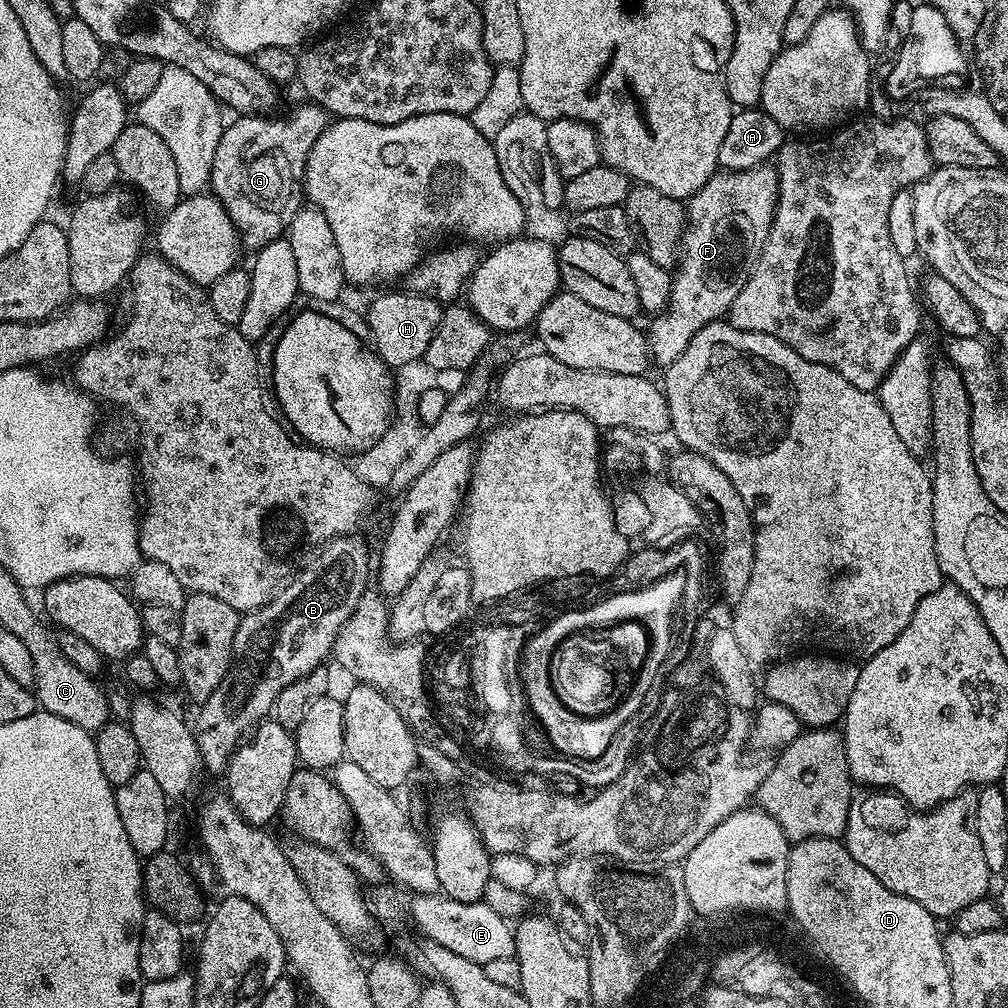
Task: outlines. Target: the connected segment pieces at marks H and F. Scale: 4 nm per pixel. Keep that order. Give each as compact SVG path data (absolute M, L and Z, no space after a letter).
M388 292L366 308L368 324L373 335L371 347L393 370L424 357L426 346L430 346L430 338L434 338L444 313L441 301L433 300L427 294L404 292Z
M771 163L759 164L756 168L730 172L717 171L711 176L686 204L686 219L684 231L680 236L678 259L672 272L672 289L666 314L655 317L652 329L647 329L650 356L661 366L673 364L690 346L694 334L702 330L714 320L727 317L728 309L732 307L734 298L747 282L748 275L754 270L758 258L762 254L762 246L770 234L772 219L776 213L776 199L780 197L780 175Z

